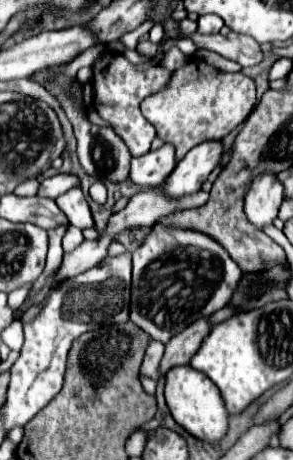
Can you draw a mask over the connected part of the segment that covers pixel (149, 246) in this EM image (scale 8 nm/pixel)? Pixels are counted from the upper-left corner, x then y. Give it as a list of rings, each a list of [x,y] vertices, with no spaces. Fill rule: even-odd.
[[[152,227],[152,233],[132,253],[132,263],[130,319],[162,343],[190,323],[222,309],[242,277],[240,267],[214,239],[198,231],[174,231],[172,227]]]

